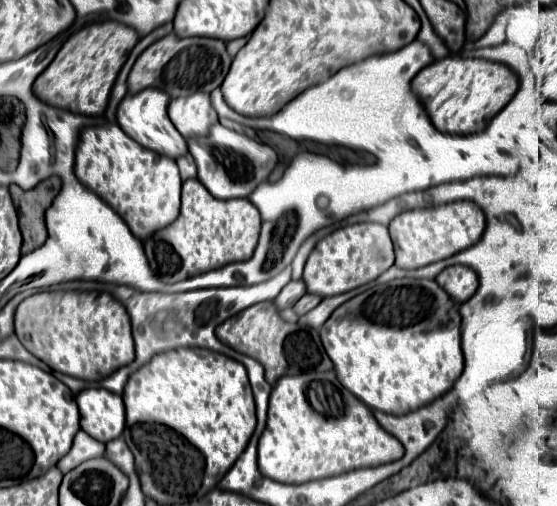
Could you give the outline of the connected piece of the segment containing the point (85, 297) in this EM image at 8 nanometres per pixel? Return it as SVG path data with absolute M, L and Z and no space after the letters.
M40 292L16 308L16 336L24 348L52 370L80 378L100 380L134 360L134 342L126 308L108 292Z

